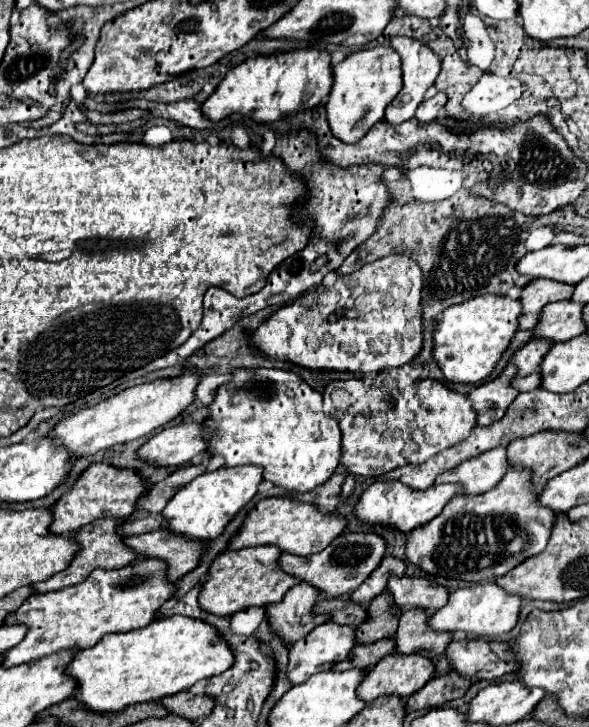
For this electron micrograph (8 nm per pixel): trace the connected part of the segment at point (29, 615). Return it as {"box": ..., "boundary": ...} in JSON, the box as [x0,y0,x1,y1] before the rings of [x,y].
{"box":[2,558,174,668],"boundary":[[[146,558],[146,560],[136,560],[136,564],[128,564],[118,570],[96,570],[86,578],[86,582],[82,582],[78,586],[62,588],[58,592],[32,594],[32,596],[28,596],[28,600],[24,600],[24,604],[16,612],[10,612],[4,618],[4,626],[24,624],[28,628],[28,632],[26,632],[24,640],[20,644],[16,644],[16,648],[10,648],[8,652],[2,654],[4,656],[2,666],[10,668],[10,666],[24,664],[24,662],[34,662],[44,656],[56,654],[60,650],[92,648],[108,632],[128,632],[128,630],[144,628],[146,624],[150,624],[154,620],[156,610],[172,596],[172,592],[174,592],[174,584],[166,580],[164,562]]]}

